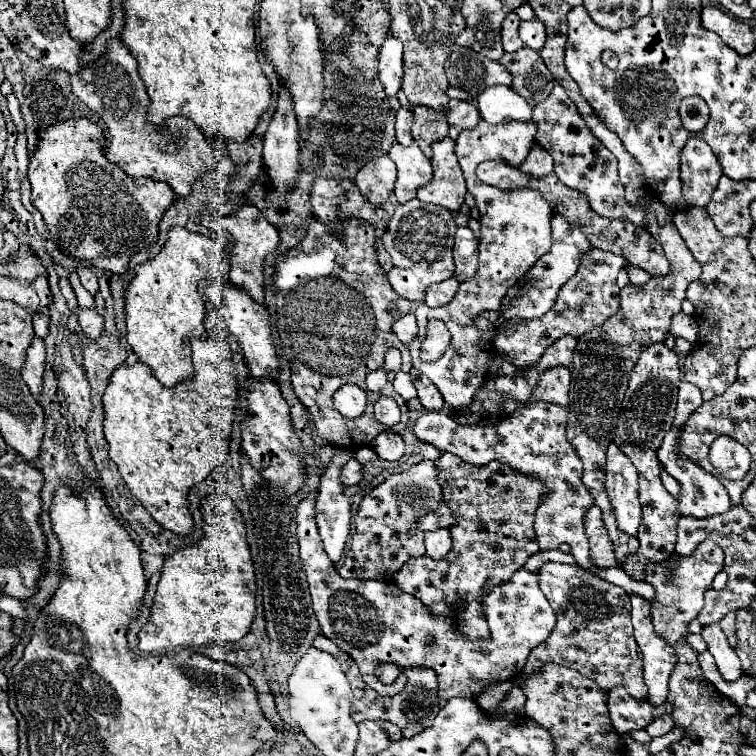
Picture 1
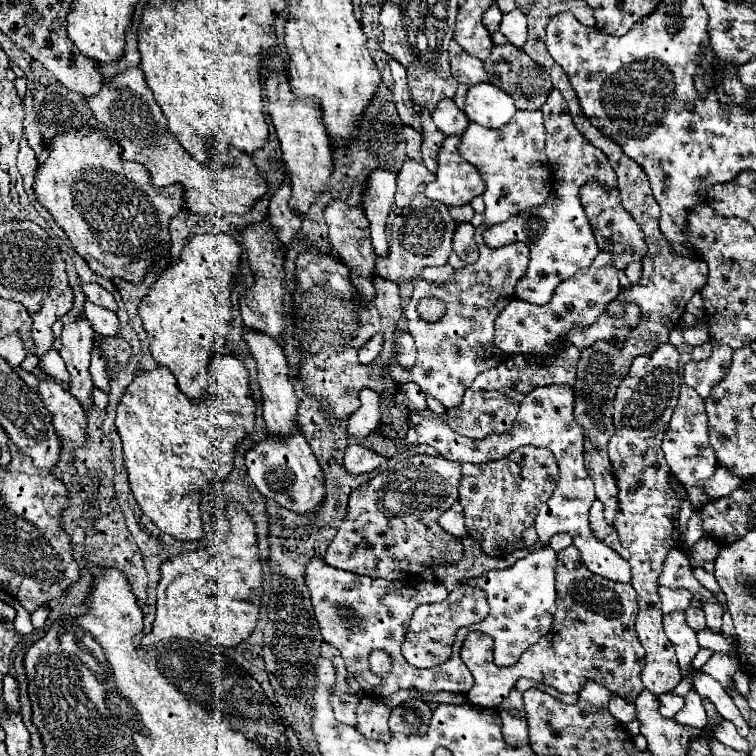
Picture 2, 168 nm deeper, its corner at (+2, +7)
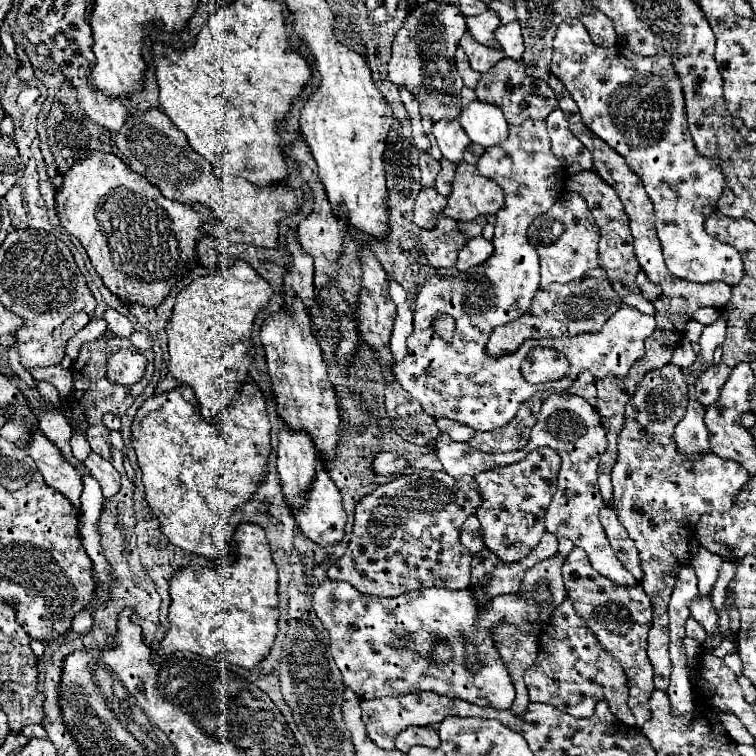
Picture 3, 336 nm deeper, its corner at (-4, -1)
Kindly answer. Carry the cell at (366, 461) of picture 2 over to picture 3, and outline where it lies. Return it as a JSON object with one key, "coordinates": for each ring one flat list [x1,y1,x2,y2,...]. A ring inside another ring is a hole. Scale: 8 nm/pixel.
{"coordinates":[[379,452,375,458,373,458,373,464,371,464,371,470,379,476,389,476,389,474,403,474,403,470,407,468,407,462,393,454,393,452]]}

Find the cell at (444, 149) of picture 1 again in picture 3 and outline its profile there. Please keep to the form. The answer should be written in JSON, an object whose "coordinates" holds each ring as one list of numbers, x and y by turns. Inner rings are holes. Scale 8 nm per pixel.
{"coordinates":[[471,144,459,166,455,168,455,180,451,186,451,194,447,196,447,204,443,214,455,220,473,220,481,214,495,214,503,206,501,188,477,174,475,164,483,154,483,146]]}

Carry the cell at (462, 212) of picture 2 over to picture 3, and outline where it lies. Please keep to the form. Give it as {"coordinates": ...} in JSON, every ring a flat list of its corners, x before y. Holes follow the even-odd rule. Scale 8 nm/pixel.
{"coordinates":[[477,216,477,218,471,220,471,222,459,222,459,230,463,232,465,238,475,238,475,236,481,234,481,230,483,230,485,224,487,224,485,216]]}

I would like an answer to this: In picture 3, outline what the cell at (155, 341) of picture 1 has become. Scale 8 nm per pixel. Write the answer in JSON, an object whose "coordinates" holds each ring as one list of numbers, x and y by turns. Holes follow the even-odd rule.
{"coordinates":[[235,258,231,268,227,268,225,272,217,270,213,274,197,278,177,294,173,314,165,326,167,344,169,344,167,370,181,384,189,384,193,388,195,398,201,404,203,418,215,418,225,408,229,408,231,400,239,392,239,386,247,380,247,368,255,354,253,340,251,340,253,318,261,308,267,306,271,294,273,294,273,288,245,260,239,260,239,258]]}

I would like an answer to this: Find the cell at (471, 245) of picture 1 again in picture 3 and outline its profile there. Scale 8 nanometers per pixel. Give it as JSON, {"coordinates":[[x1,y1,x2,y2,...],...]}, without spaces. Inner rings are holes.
{"coordinates":[[483,236,477,238,469,238,467,244,461,248,459,258,457,258,457,270,459,272,467,272,469,268,483,264,493,252,493,244,489,240,485,240]]}

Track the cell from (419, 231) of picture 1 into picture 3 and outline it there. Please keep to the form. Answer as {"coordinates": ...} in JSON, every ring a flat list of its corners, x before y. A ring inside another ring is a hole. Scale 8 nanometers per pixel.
{"coordinates":[[445,214,437,216,437,224,431,230,421,230,419,242,423,244,423,254,427,262,435,268,455,266,457,254,467,242,465,236,457,230,457,222]]}

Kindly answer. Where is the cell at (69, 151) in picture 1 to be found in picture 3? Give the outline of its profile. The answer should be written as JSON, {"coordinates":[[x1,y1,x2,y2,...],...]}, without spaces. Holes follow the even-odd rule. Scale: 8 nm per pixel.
{"coordinates":[[91,152,89,156,75,160,63,174,63,186,55,194,55,208,61,226,87,250,103,284,125,304,139,302,143,306,161,304,171,288,189,272,191,266,195,266,195,244,201,236,199,228,203,222,213,220,203,204,181,204,165,198,159,188,133,172,111,152]]}

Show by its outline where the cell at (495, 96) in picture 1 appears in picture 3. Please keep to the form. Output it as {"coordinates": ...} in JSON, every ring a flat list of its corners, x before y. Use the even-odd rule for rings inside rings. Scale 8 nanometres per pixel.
{"coordinates":[[473,100,463,108,463,112,457,118,471,138,471,142,481,146,495,146,507,140,509,136,509,124,497,104]]}

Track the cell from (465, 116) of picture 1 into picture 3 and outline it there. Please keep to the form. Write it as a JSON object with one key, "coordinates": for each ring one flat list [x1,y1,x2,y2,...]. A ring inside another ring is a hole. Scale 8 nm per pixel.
{"coordinates":[[457,120,435,122,433,136,437,138,437,144,439,144,443,156,455,164,463,158,463,150,471,144,471,140,467,140,467,134,463,132,463,128]]}

